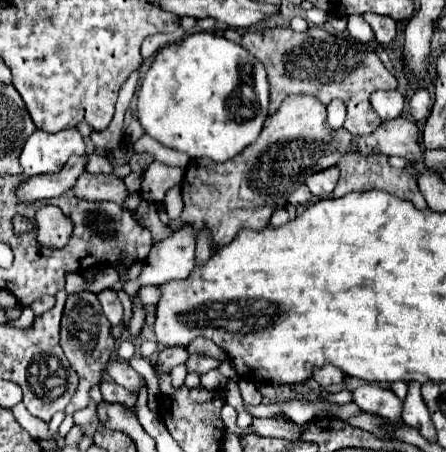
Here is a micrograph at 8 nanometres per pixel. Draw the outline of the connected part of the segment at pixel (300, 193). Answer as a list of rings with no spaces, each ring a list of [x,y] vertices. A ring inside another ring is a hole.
[[[299,185],[291,195],[289,195],[289,203],[291,205],[305,205],[309,199],[311,199],[313,195],[311,195],[311,191],[309,191],[309,187],[307,185]]]

